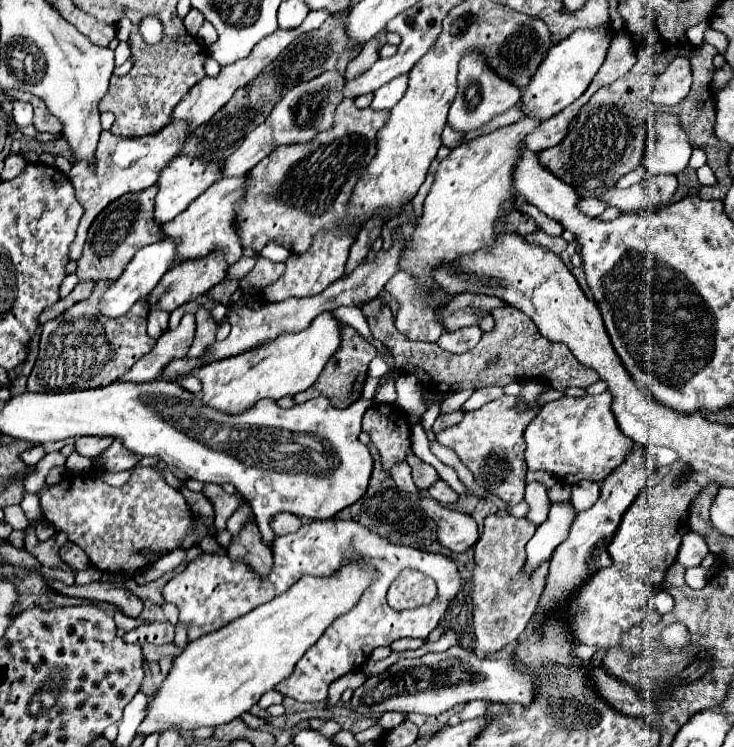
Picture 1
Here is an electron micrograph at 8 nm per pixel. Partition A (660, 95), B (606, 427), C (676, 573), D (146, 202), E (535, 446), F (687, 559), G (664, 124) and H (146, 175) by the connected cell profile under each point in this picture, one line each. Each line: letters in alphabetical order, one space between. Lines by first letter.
A
B E
C
D
F
G
H

